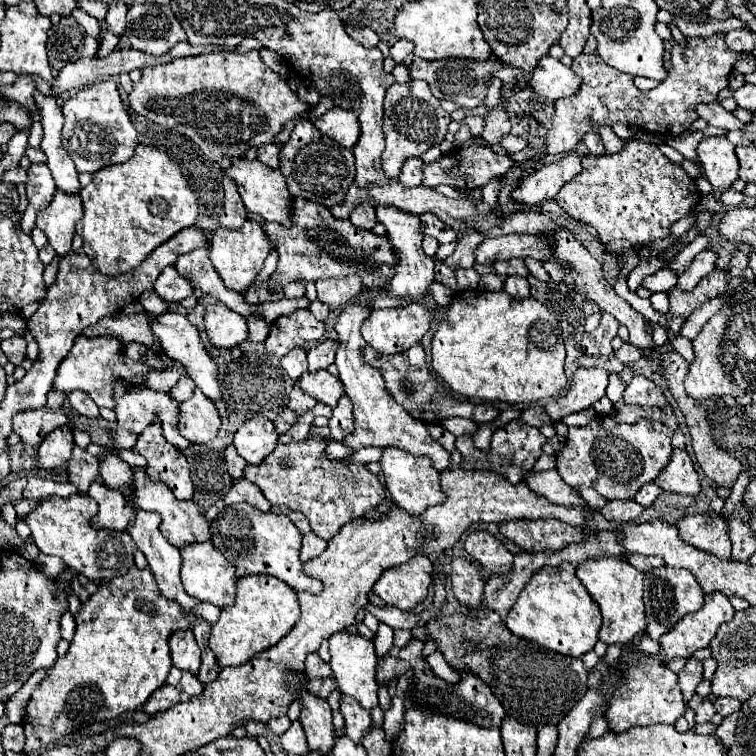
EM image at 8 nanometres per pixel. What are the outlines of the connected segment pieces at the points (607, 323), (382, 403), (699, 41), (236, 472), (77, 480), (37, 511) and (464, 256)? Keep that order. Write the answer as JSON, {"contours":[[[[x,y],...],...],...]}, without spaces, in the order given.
{"contours":[[[[601,310],[601,322],[599,322],[599,326],[591,334],[583,336],[583,340],[581,340],[583,352],[589,354],[589,356],[613,354],[611,340],[617,334],[617,328],[619,328],[619,322],[609,312]]],[[[353,304],[351,308],[343,308],[343,312],[337,318],[335,330],[339,332],[339,354],[335,358],[335,366],[339,370],[339,378],[345,386],[345,394],[351,398],[353,402],[353,416],[355,416],[355,430],[345,436],[343,444],[351,450],[359,450],[359,448],[367,448],[367,446],[397,446],[405,452],[411,454],[425,454],[433,460],[433,466],[443,472],[449,466],[449,452],[441,448],[441,444],[437,444],[425,424],[421,424],[419,420],[411,418],[407,414],[407,410],[403,406],[399,406],[385,390],[385,382],[381,378],[381,374],[371,368],[369,364],[365,364],[363,356],[361,356],[361,348],[365,346],[365,340],[361,336],[361,322],[369,316],[371,308],[365,308],[361,304]]],[[[723,34],[721,36],[709,36],[709,38],[687,38],[689,44],[681,46],[673,42],[671,48],[671,68],[667,70],[667,76],[663,82],[659,82],[657,88],[653,90],[639,90],[635,86],[635,76],[619,72],[605,64],[599,54],[579,54],[573,60],[571,70],[583,80],[581,88],[575,96],[563,98],[555,102],[555,114],[553,114],[553,128],[547,132],[547,142],[545,142],[545,154],[557,154],[557,152],[571,152],[579,140],[587,132],[599,132],[599,126],[609,128],[611,124],[627,124],[633,128],[641,128],[645,132],[655,132],[661,136],[679,136],[689,130],[689,126],[699,118],[695,112],[695,106],[701,102],[715,102],[719,92],[729,86],[729,74],[737,62],[737,54],[729,48],[725,48]]],[[[229,444],[223,454],[225,454],[225,462],[227,462],[227,472],[231,474],[231,478],[241,478],[243,468],[245,468],[247,462],[237,454],[237,450],[235,450],[233,444]]],[[[75,445],[69,460],[67,482],[73,484],[79,492],[87,492],[93,482],[105,486],[99,466],[101,466],[101,462],[97,458],[93,458],[85,449]]],[[[73,494],[69,498],[47,496],[41,498],[37,508],[33,508],[25,522],[31,528],[35,544],[43,554],[59,556],[69,568],[87,576],[89,580],[111,580],[129,572],[133,562],[133,552],[137,550],[129,532],[111,532],[91,528],[91,516],[95,512],[95,500],[87,494]]],[[[465,234],[465,236],[461,236],[455,252],[453,252],[449,258],[445,258],[445,264],[447,264],[453,272],[459,270],[459,268],[471,268],[473,262],[475,262],[475,260],[473,260],[473,248],[475,248],[483,238],[485,238],[485,236],[481,236],[481,234]]]]}

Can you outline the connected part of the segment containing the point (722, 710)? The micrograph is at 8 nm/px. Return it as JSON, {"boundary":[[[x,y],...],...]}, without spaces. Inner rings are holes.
{"boundary":[[[717,698],[717,700],[713,702],[715,710],[717,710],[721,716],[727,716],[727,714],[739,710],[739,704],[741,704],[741,702],[735,700],[735,698]]]}

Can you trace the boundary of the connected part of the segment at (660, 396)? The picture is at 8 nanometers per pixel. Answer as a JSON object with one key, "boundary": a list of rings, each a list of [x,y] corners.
{"boundary":[[[635,376],[631,384],[623,392],[625,404],[639,404],[639,406],[665,406],[667,398],[661,388],[649,380],[647,376]]]}

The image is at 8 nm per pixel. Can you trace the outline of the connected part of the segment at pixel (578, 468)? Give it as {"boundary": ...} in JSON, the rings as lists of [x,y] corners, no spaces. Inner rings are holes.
{"boundary":[[[597,416],[587,426],[569,428],[565,446],[557,452],[557,472],[573,488],[589,486],[601,496],[633,498],[637,490],[653,482],[671,456],[673,430],[657,420],[617,424],[611,416]]]}

